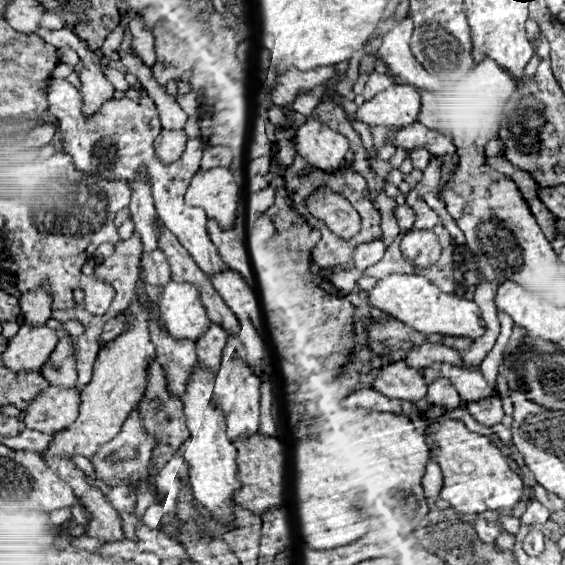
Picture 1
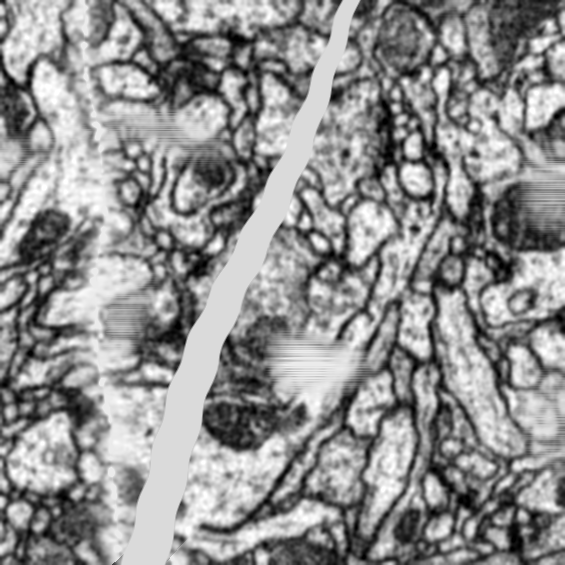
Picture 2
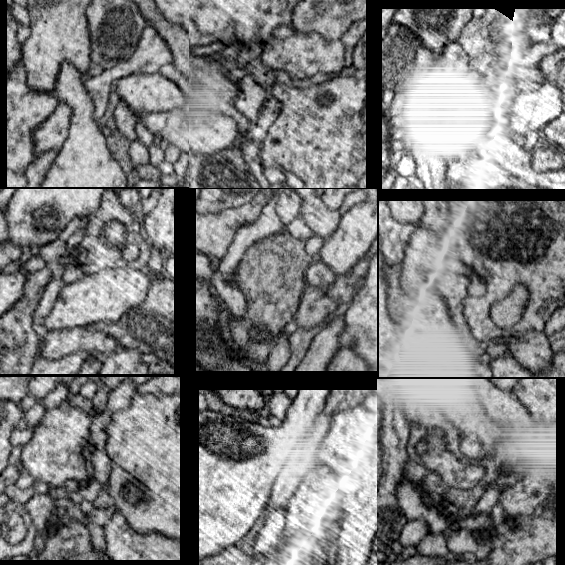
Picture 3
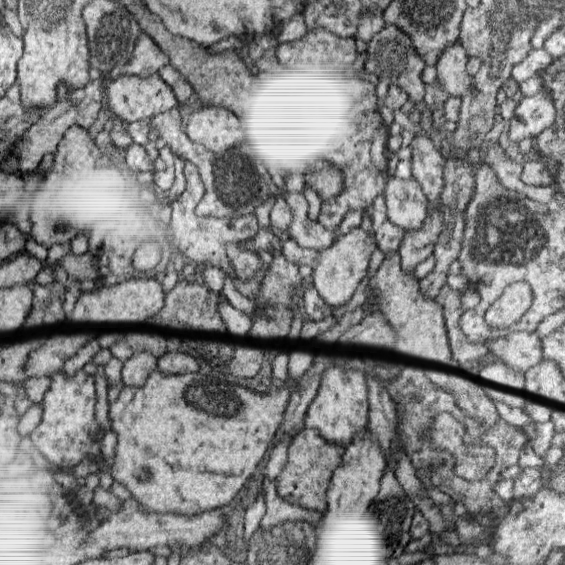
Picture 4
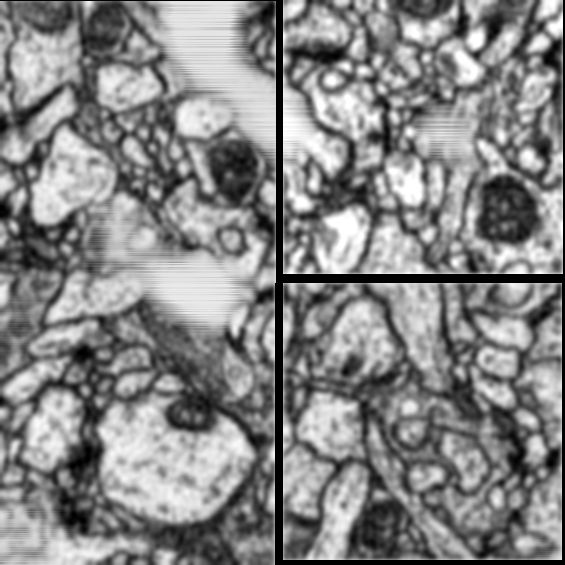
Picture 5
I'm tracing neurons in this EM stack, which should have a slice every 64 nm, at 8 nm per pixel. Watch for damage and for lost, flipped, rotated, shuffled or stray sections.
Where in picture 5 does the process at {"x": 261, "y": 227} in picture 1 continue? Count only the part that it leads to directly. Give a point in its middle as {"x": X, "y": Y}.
{"x": 270, "y": 193}

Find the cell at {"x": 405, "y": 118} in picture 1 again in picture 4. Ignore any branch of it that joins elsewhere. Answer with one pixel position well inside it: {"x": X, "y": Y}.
{"x": 130, "y": 98}

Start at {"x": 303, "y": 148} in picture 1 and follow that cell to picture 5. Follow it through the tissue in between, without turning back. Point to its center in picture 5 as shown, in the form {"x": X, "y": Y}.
{"x": 203, "y": 117}

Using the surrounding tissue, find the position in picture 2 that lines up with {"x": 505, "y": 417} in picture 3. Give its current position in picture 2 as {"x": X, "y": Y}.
{"x": 525, "y": 410}

